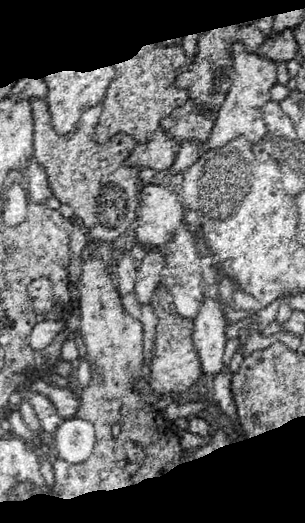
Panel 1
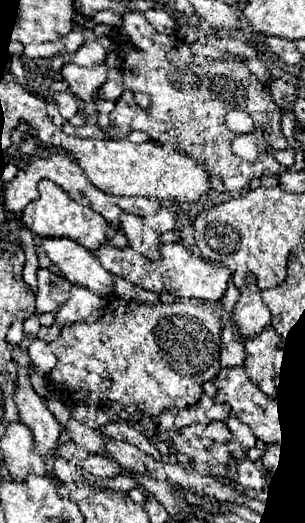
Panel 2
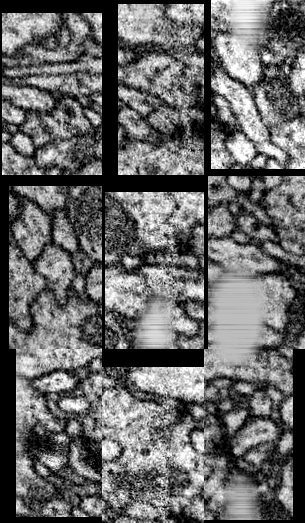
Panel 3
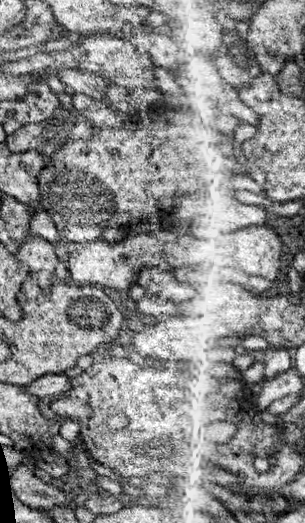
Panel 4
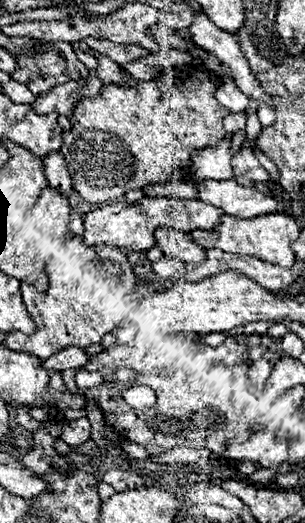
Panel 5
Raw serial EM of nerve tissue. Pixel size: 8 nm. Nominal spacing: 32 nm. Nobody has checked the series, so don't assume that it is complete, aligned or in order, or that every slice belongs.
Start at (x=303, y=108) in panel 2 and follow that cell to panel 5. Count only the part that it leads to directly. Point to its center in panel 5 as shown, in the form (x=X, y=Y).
(x=74, y=432)

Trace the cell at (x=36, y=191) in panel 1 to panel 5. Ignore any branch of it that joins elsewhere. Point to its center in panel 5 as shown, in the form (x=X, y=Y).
(x=66, y=359)

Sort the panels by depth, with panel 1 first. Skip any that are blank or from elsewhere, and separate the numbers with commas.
1, 4, 3, 5, 2

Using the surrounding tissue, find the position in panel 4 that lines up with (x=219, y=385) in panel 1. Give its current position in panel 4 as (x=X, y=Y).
(x=280, y=211)

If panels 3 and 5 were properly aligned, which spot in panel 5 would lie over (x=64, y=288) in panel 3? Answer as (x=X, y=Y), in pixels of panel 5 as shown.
(x=62, y=237)

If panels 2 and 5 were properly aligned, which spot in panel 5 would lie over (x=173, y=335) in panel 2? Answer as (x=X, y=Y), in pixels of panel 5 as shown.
(x=116, y=162)

